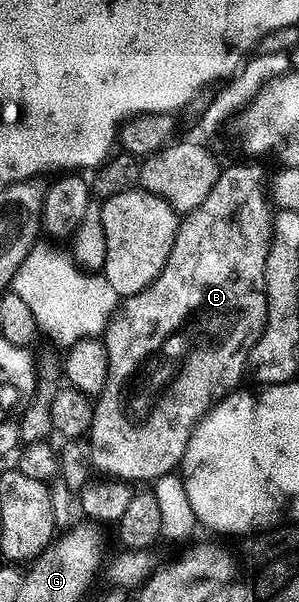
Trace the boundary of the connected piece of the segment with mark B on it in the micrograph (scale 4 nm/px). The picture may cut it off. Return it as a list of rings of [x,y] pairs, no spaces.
[[[225,165],[223,169],[221,169],[220,175],[218,176],[218,180],[214,184],[214,188],[210,188],[210,196],[206,196],[206,200],[202,200],[202,204],[198,208],[194,208],[188,214],[185,214],[183,215],[183,217],[180,218],[180,227],[178,228],[178,232],[176,233],[176,239],[174,240],[174,248],[170,248],[170,256],[166,260],[166,264],[162,268],[162,272],[158,272],[158,276],[155,278],[155,280],[150,283],[146,288],[142,288],[142,292],[138,292],[137,294],[131,294],[129,298],[123,299],[123,301],[121,301],[119,305],[117,305],[116,313],[108,319],[108,325],[104,327],[104,332],[102,335],[102,341],[104,343],[104,347],[106,348],[106,352],[108,353],[108,375],[106,376],[106,384],[102,388],[102,392],[98,395],[95,395],[94,405],[92,407],[92,427],[88,429],[86,435],[88,441],[92,444],[93,467],[95,467],[95,469],[99,471],[101,475],[118,478],[129,484],[137,484],[136,482],[144,482],[140,484],[152,484],[155,483],[157,480],[163,479],[165,476],[171,475],[173,473],[171,472],[171,470],[175,471],[177,467],[179,467],[180,462],[184,459],[184,453],[186,452],[186,444],[190,440],[192,430],[196,427],[196,425],[198,425],[200,419],[203,418],[204,415],[212,409],[214,403],[217,400],[225,398],[227,394],[233,393],[233,391],[235,391],[237,387],[239,387],[236,385],[239,384],[240,377],[245,377],[250,352],[254,348],[254,344],[258,344],[258,340],[261,336],[264,335],[264,325],[268,323],[268,293],[266,292],[266,288],[264,287],[264,269],[266,268],[266,260],[268,259],[268,248],[272,241],[272,220],[274,214],[273,211],[270,209],[269,199],[266,197],[265,182],[266,174],[264,178],[263,172],[260,171],[259,168],[256,166]]]

